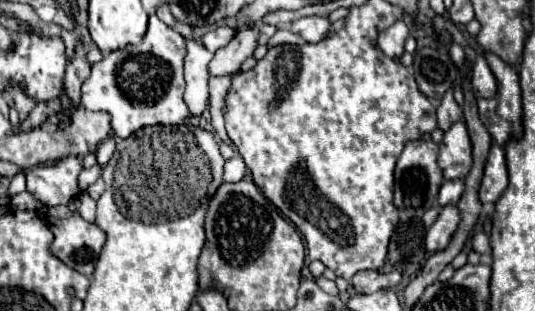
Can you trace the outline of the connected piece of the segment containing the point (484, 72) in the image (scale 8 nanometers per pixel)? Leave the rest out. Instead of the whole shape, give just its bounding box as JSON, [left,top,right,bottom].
[472,55,498,99]

